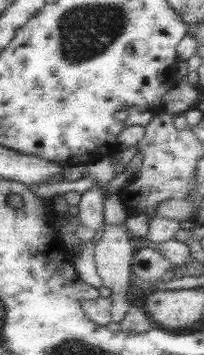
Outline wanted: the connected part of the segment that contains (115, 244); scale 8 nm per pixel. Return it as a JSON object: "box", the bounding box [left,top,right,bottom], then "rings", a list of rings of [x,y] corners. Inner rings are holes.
{"box":[93,224,135,323],"rings":[[[105,224],[103,229],[104,233],[102,233],[102,237],[98,238],[95,247],[93,247],[93,259],[96,263],[98,275],[102,280],[102,286],[112,290],[112,295],[110,296],[110,299],[113,301],[111,307],[111,321],[120,323],[130,307],[130,302],[128,302],[130,301],[130,299],[128,299],[128,290],[130,289],[130,277],[133,277],[131,271],[133,253],[135,252],[133,237],[130,235],[125,225],[115,226]]]}

